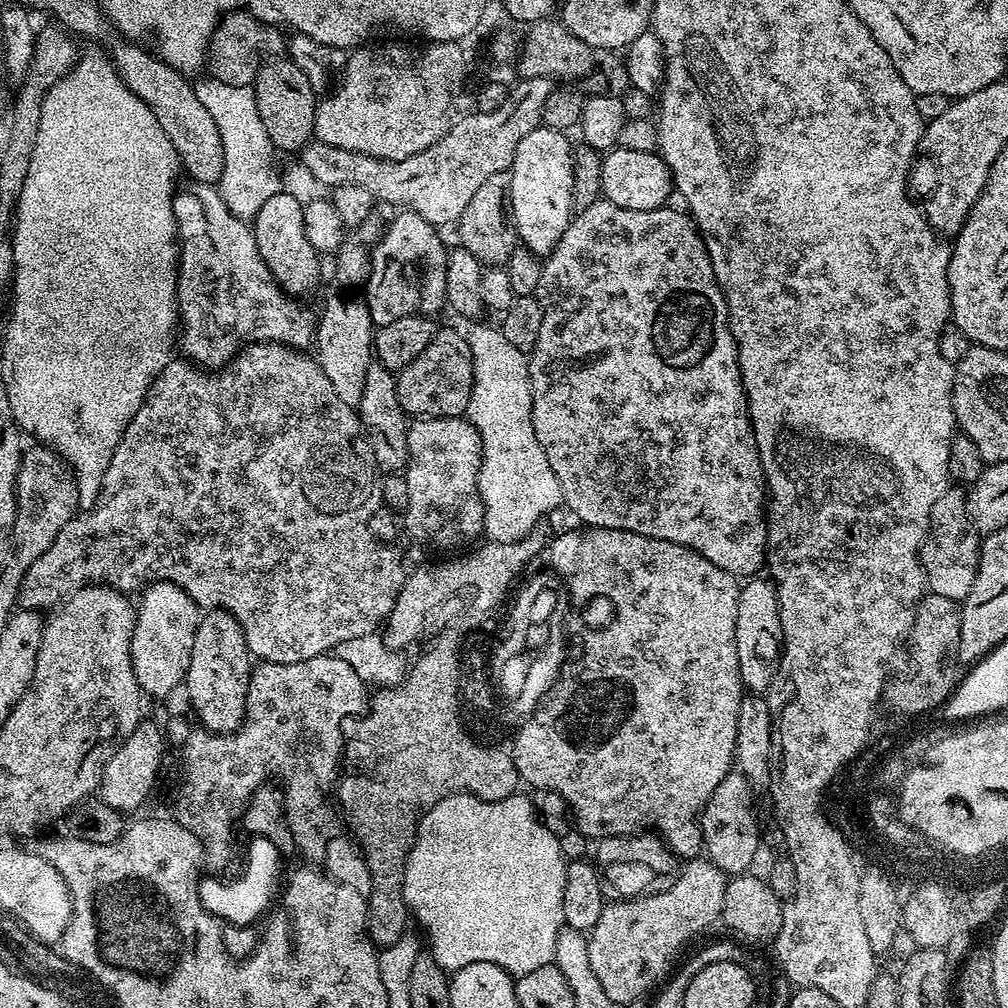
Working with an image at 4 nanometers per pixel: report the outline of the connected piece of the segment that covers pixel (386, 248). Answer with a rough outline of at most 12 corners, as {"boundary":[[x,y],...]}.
{"boundary":[[396,214],[370,252],[373,325],[446,304],[437,225]]}

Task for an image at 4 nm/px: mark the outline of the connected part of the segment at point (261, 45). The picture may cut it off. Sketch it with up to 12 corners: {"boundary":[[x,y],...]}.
{"boundary":[[237,10],[206,53],[211,79],[251,85],[285,51],[272,24]]}

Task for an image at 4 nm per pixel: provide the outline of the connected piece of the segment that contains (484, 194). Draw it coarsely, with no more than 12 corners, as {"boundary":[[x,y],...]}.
{"boundary":[[511,173],[494,174],[457,220],[459,245],[501,267],[518,246]]}

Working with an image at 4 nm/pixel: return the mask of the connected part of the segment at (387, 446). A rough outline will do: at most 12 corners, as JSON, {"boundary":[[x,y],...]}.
{"boundary":[[368,365],[358,415],[381,473],[408,467],[397,373]]}

